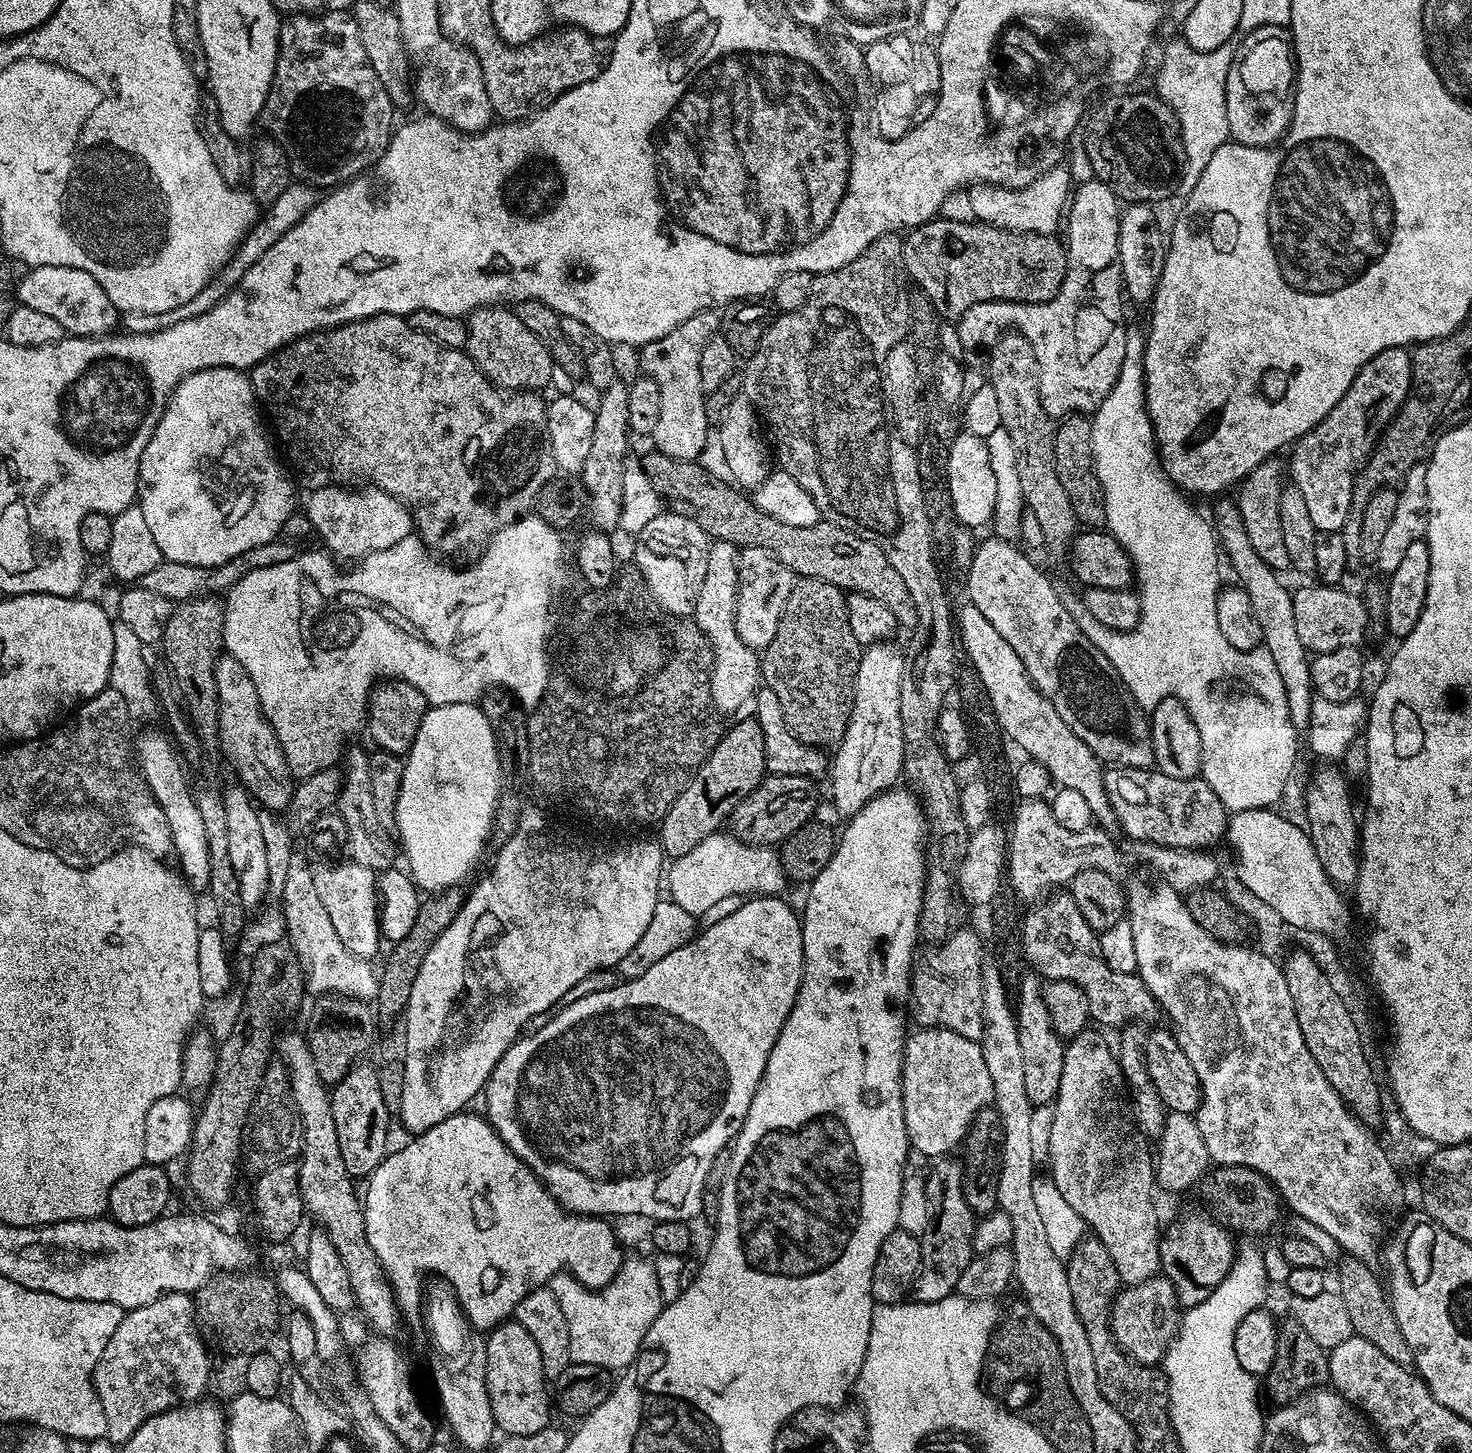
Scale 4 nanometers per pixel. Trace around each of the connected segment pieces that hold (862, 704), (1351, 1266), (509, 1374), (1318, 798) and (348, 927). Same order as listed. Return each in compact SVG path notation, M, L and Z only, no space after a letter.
M888 642L870 644L861 651L856 675L856 691L852 697L852 717L844 732L844 740L835 749L836 757L833 755L830 760L832 800L844 818L851 818L858 810L862 810L862 806L866 806L866 802L870 802L879 792L889 791L901 779L904 770L904 735L898 706L904 657L901 649L891 648L890 645Z
M1345 1255L1344 1261L1336 1268L1336 1280L1339 1294L1346 1302L1347 1313L1350 1314L1350 1322L1353 1323L1355 1335L1366 1338L1366 1342L1374 1342L1382 1354L1388 1358L1394 1358L1394 1362L1408 1366L1413 1363L1412 1351L1402 1338L1402 1330L1398 1326L1398 1318L1392 1309L1392 1301L1386 1291L1385 1285L1376 1277L1376 1268L1371 1264L1357 1260L1354 1256Z
M514 1318L496 1325L483 1341L486 1354L486 1390L490 1394L490 1410L501 1433L509 1436L538 1434L538 1430L549 1427L550 1384L544 1379L542 1353L534 1338L530 1338L526 1326Z
M1321 765L1306 790L1304 812L1309 818L1308 833L1322 862L1324 873L1339 888L1353 887L1359 868L1359 823L1354 818L1352 791L1347 777L1343 777L1335 765Z
M343 862L337 868L320 868L311 873L314 890L318 890L318 898L322 906L326 906L326 914L330 914L330 922L334 926L338 938L342 938L342 946L355 956L372 958L380 948L382 935L378 919L378 884L375 873L366 866L358 866L351 862Z

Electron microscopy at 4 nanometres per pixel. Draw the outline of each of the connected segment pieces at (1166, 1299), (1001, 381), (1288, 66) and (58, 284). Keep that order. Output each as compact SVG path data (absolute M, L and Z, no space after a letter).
M1153 1278L1141 1284L1129 1284L1123 1290L1117 1292L1116 1301L1112 1303L1112 1336L1116 1344L1131 1360L1140 1364L1159 1365L1164 1355L1168 1353L1168 1347L1176 1337L1182 1323L1182 1309L1176 1302L1176 1291L1170 1281L1163 1278Z
M1015 330L1006 331L995 344L991 345L992 357L987 357L987 383L994 386L994 395L998 398L998 407L1002 413L1002 427L1010 434L1014 442L1014 458L1018 458L1018 478L1022 478L1022 494L1029 513L1036 515L1036 524L1040 527L1040 536L1044 544L1052 552L1060 552L1071 545L1078 532L1078 521L1074 514L1074 506L1070 506L1070 498L1066 498L1066 490L1062 490L1062 482L1058 482L1058 470L1054 462L1054 438L1056 430L1053 417L1042 406L1040 401L1040 371L1038 358L1034 358L1034 346L1025 336Z
M1263 24L1247 33L1244 41L1235 45L1232 65L1226 78L1226 122L1228 135L1237 144L1251 148L1267 148L1284 138L1292 121L1292 107L1296 105L1294 81L1298 71L1292 47L1292 34L1285 25Z
M32 266L24 277L19 277L14 296L23 307L50 314L62 322L65 333L73 336L103 336L111 333L118 324L116 307L110 302L106 290L86 270L70 266Z

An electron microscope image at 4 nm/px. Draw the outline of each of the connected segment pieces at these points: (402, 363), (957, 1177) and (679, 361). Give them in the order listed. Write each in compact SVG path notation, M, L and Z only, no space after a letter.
M383 312L383 313L382 313L382 314L378 314L378 315L377 315L377 316L368 316L368 317L366 317L366 319L365 319L365 320L352 320L352 321L351 321L351 322L349 322L349 324L337 324L337 325L336 325L336 327L334 327L334 328L330 328L330 329L327 329L327 330L321 330L321 331L319 331L319 332L309 332L309 333L308 333L308 335L306 335L306 336L299 336L299 337L298 337L298 339L297 339L297 340L294 340L294 341L292 341L292 343L290 343L290 344L286 344L286 345L284 345L284 347L282 347L282 348L280 348L280 349L279 349L279 350L278 350L278 351L277 351L277 352L272 352L272 353L270 353L270 354L269 354L269 355L268 355L268 356L267 356L267 358L265 358L265 359L264 359L264 360L259 360L259 362L258 362L258 363L256 363L256 365L254 365L254 367L253 367L253 368L251 368L251 369L250 369L250 379L251 379L251 381L252 381L252 390L253 390L253 392L255 392L255 393L256 393L256 399L257 399L257 401L259 401L259 403L260 403L260 404L261 404L261 405L262 405L262 408L263 408L263 411L264 411L264 412L265 412L265 413L267 413L267 412L266 412L266 411L268 411L268 412L269 412L269 414L270 414L270 415L272 415L272 424L273 424L273 426L274 426L274 427L276 427L276 432L277 432L277 434L278 434L278 435L280 435L280 440L281 440L281 442L282 442L282 443L284 443L284 448L285 448L285 450L286 450L286 451L288 451L288 456L289 456L289 458L290 458L290 459L292 459L292 464L293 464L293 466L294 466L294 467L296 467L296 472L297 472L297 473L296 473L296 472L295 472L295 475L296 475L296 476L297 476L297 477L298 477L298 480L299 480L299 476L298 476L298 475L300 475L300 480L301 480L301 482L302 482L302 483L304 483L304 484L305 484L305 486L306 486L306 487L305 487L305 489L308 489L308 490L311 490L311 489L314 489L314 488L327 488L327 487L329 487L329 485L331 485L331 484L332 484L332 483L333 483L333 481L336 481L336 482L344 482L344 481L347 481L347 480L344 480L344 479L346 479L346 478L347 478L347 476L356 476L356 475L358 475L358 474L359 474L359 472L361 472L361 474L362 474L362 475L364 475L364 476L372 476L372 480L371 480L371 483L372 483L372 484L373 484L373 485L375 485L375 487L377 487L377 488L380 488L380 489L382 489L382 491L383 491L383 492L389 492L389 494L391 494L391 495L392 495L392 496L397 496L397 498L399 498L399 499L400 499L400 500L403 500L403 501L405 501L405 502L407 502L407 503L408 503L408 504L409 504L409 505L410 505L410 511L411 511L411 513L412 513L412 515L413 515L413 517L414 517L414 528L415 528L415 531L416 531L416 532L417 532L417 533L418 533L418 535L419 535L419 537L420 537L420 539L421 539L421 540L423 540L423 541L424 541L424 543L425 543L425 544L427 544L427 545L429 545L429 546L431 546L431 547L432 547L432 548L433 548L433 549L435 549L435 551L436 551L436 552L437 552L437 553L440 553L440 552L445 552L445 554L444 554L444 553L440 553L440 554L443 554L443 555L444 555L444 556L445 556L445 557L448 557L448 556L469 556L469 557L468 557L468 558L472 558L472 557L475 557L475 556L476 556L476 555L477 555L477 552L478 552L478 550L480 550L480 549L483 549L483 548L484 548L484 547L485 547L485 545L487 545L487 543L488 543L488 541L489 541L489 540L491 540L491 538L492 538L492 536L493 536L493 535L494 535L494 534L495 534L495 533L496 533L496 532L497 532L497 531L498 531L498 530L502 530L502 529L503 529L503 528L505 528L505 527L506 527L506 526L510 526L510 525L511 525L511 524L513 524L513 522L515 522L515 520L518 520L518 519L521 519L521 517L523 517L523 516L524 516L524 515L525 515L525 514L528 514L528 513L531 513L531 512L532 512L532 511L533 511L533 508L534 508L534 505L535 505L535 502L536 502L536 495L537 495L537 494L538 494L538 490L542 490L542 486L546 486L546 482L547 482L547 481L548 481L548 480L551 480L551 479L552 479L552 477L553 477L553 476L555 476L555 475L557 475L557 472L558 472L558 469L557 469L557 467L556 467L556 463L555 463L555 462L554 462L554 454L553 454L553 453L552 453L552 447L551 447L551 446L550 446L550 438L549 438L549 437L548 437L548 405L547 405L547 403L546 403L546 400L545 400L545 397L543 397L543 398L542 398L542 397L540 397L540 396L543 396L543 395L541 395L541 393L540 393L540 392L539 392L539 391L536 391L536 390L504 390L504 391L501 391L501 389L499 389L499 388L497 388L497 387L496 387L496 385L495 385L495 384L493 384L493 383L492 383L492 381L491 381L491 380L489 380L489 379L488 379L488 377L487 377L487 376L485 376L485 374L484 374L484 371L482 371L482 369L480 369L480 367L478 367L478 365L476 365L476 364L475 364L475 362L474 362L474 361L472 361L472 357L471 357L471 356L469 356L469 355L468 355L468 353L467 353L467 351L464 351L464 350L461 350L461 349L458 349L458 348L447 348L447 347L446 347L446 346L445 346L445 345L444 345L444 344L440 344L440 343L439 343L439 342L438 342L438 341L436 341L436 340L435 340L435 339L434 339L434 338L430 338L430 337L429 337L429 336L427 336L427 335L426 335L426 334L422 334L422 333L421 333L421 332L419 332L419 331L418 331L418 330L414 330L414 329L413 329L413 328L411 328L411 326L410 326L410 325L408 325L408 322L407 322L407 319L405 319L405 317L402 317L402 316L393 316L393 315L392 315L392 313L390 313L390 312Z
M940 1158L935 1161L932 1173L927 1173L924 1185L926 1194L930 1198L930 1226L926 1226L923 1236L920 1237L920 1269L912 1283L911 1299L918 1304L933 1304L942 1302L942 1298L953 1295L958 1286L958 1278L962 1278L962 1270L974 1255L972 1251L972 1239L976 1229L977 1217L970 1210L970 1206L964 1197L964 1169L959 1159Z
M701 310L690 314L690 318L686 318L686 322L674 326L674 330L670 330L670 334L662 334L662 338L643 345L639 349L640 364L644 367L641 368L643 375L658 382L658 394L662 394L662 410L658 417L658 426L652 431L651 439L656 440L655 451L664 452L675 460L695 461L699 457L696 455L708 444L710 425L704 409L706 394L702 390L702 373L698 371L698 362L702 358L702 346L706 346L708 339L717 335L721 324L721 317L717 313L715 316L712 310Z

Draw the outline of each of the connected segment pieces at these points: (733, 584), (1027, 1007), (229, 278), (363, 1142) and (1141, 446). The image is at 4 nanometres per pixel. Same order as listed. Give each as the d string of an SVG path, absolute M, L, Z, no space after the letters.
M712 540L709 543L706 554L706 578L702 581L702 590L698 590L698 602L694 613L696 624L704 637L712 643L710 694L711 707L717 713L736 712L747 700L749 703L762 680L762 660L757 649L747 648L742 638L738 638L738 630L734 626L738 590L737 555L738 548L735 544L725 540Z
M1039 975L1024 976L1020 980L1020 997L1014 1000L1014 1015L1018 1026L1018 1042L1022 1045L1022 1063L1026 1098L1033 1106L1053 1103L1062 1082L1062 1062L1065 1041L1052 1029L1052 1015L1044 1001L1044 989Z
M303 182L289 184L286 190L282 190L282 194L278 194L276 200L267 205L265 212L268 213L257 224L255 221L245 231L232 259L216 273L216 277L206 287L198 290L198 294L194 294L194 298L190 298L190 302L178 306L178 310L166 310L166 314L127 313L122 320L123 327L129 332L156 332L160 328L168 328L171 324L178 323L179 320L194 318L210 311L215 304L220 303L239 284L240 279L244 276L244 271L254 262L258 262L258 258L262 258L262 254L266 250L270 250L270 246L274 246L274 242L278 242L278 238L282 234L286 234L286 230L293 228L316 205L317 199L318 192L313 185Z
M357 1062L331 1089L334 1130L338 1130L338 1146L342 1150L342 1162L353 1178L367 1178L384 1161L388 1144L388 1119L390 1113L382 1100L379 1074L375 1067Z
M1143 331L1128 332L1126 338L1126 358L1122 358L1122 370L1106 398L1101 402L1091 417L1092 421L1092 445L1094 446L1094 462L1096 463L1096 473L1098 482L1104 491L1104 501L1106 502L1106 528L1120 545L1128 552L1128 557L1132 560L1132 571L1135 583L1140 583L1138 595L1140 598L1140 621L1138 626L1130 632L1119 632L1113 628L1102 626L1098 618L1091 616L1086 610L1086 606L1079 599L1076 600L1070 594L1064 596L1066 610L1078 622L1078 626L1110 658L1114 670L1122 678L1122 682L1130 690L1130 694L1140 703L1140 707L1145 710L1155 708L1160 700L1168 696L1178 698L1186 706L1190 718L1194 718L1194 726L1198 726L1198 734L1202 738L1202 766L1200 767L1202 778L1222 798L1222 802L1228 807L1229 813L1241 812L1242 810L1254 810L1255 808L1272 808L1280 800L1280 795L1284 792L1284 787L1288 784L1288 779L1292 776L1292 767L1296 764L1296 736L1298 729L1290 722L1290 710L1286 706L1286 686L1282 686L1282 674L1278 674L1278 666L1274 666L1274 658L1270 658L1268 651L1263 646L1258 648L1242 649L1230 646L1226 642L1222 630L1218 630L1218 614L1216 613L1216 594L1222 587L1220 581L1220 560L1222 564L1222 552L1218 547L1218 537L1213 521L1207 515L1204 516L1191 504L1189 497L1170 479L1168 473L1162 470L1160 453L1156 446L1156 434L1152 431L1152 419L1148 417L1148 408L1144 405L1144 346L1146 336Z

